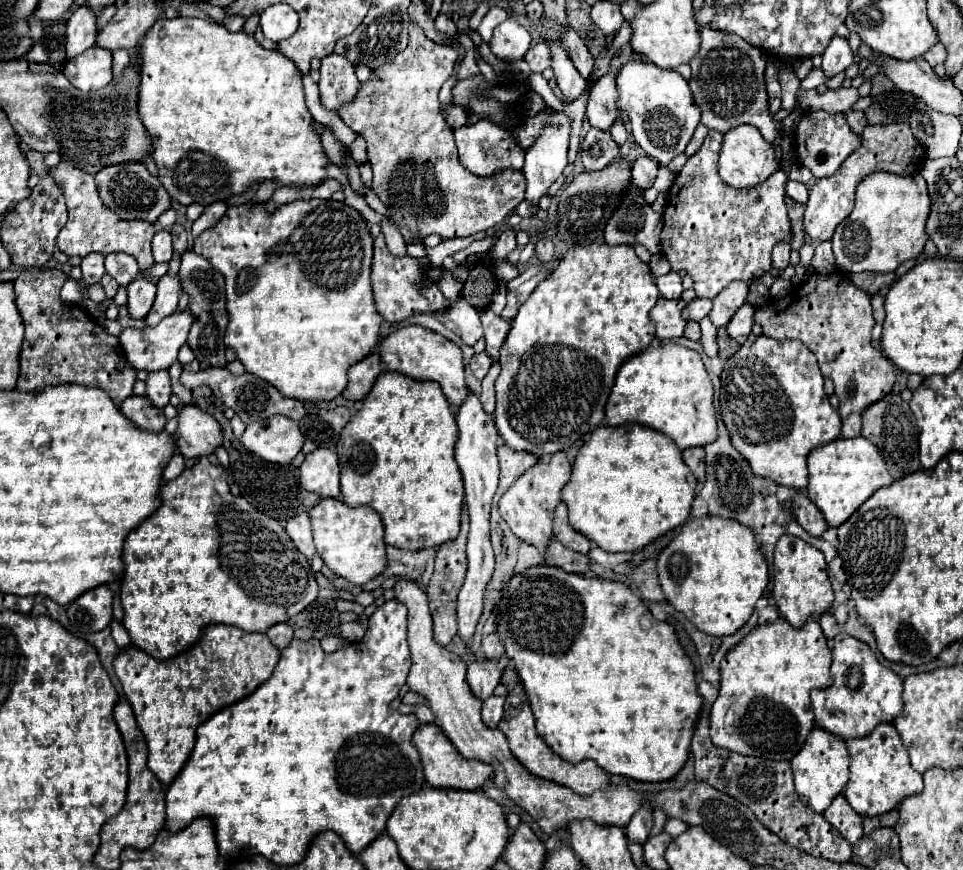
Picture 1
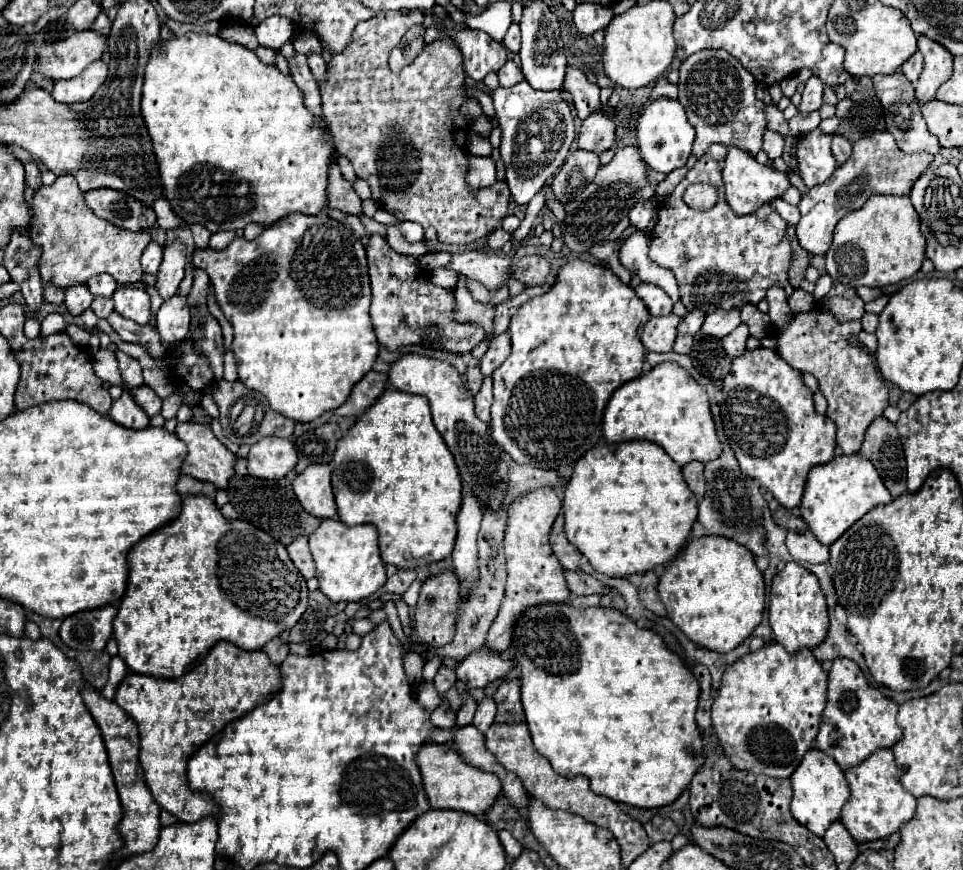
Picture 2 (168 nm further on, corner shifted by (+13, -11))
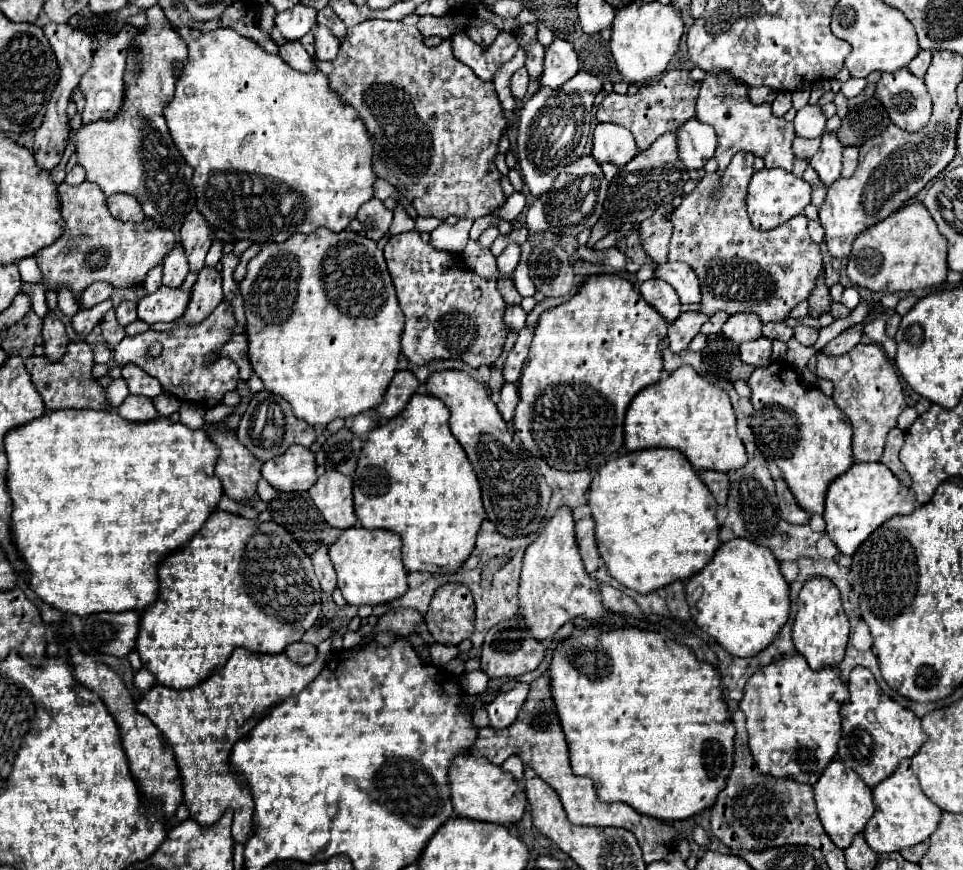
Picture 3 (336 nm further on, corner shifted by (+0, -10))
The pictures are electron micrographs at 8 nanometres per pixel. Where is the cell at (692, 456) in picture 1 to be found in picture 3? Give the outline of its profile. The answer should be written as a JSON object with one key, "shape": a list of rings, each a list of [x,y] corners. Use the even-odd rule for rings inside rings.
{"shape":[[[699,471],[699,477],[709,487],[709,491],[717,499],[717,503],[725,505],[727,495],[729,495],[729,475],[727,473],[717,473],[717,471]]]}

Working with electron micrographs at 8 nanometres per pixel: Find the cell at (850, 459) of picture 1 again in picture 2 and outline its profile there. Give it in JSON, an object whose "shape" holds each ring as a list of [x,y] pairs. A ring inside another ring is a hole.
{"shape":[[[836,456],[828,464],[818,464],[808,472],[806,488],[802,502],[798,506],[798,514],[806,520],[808,528],[814,532],[814,536],[830,546],[834,540],[838,540],[858,518],[862,518],[870,508],[878,504],[892,502],[890,492],[882,484],[876,468],[870,460],[862,456]]]}

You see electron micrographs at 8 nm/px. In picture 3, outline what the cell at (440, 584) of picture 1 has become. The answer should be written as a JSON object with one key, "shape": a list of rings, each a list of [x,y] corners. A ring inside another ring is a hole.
{"shape":[[[447,583],[439,587],[425,615],[429,633],[437,643],[459,645],[475,631],[475,603],[469,587]]]}

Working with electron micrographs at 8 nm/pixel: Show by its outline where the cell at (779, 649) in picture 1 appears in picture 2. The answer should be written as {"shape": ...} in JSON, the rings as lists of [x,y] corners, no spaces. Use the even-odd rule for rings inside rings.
{"shape":[[[774,640],[730,664],[712,704],[712,728],[734,768],[788,778],[816,738],[826,682],[828,676],[810,648],[790,656]]]}

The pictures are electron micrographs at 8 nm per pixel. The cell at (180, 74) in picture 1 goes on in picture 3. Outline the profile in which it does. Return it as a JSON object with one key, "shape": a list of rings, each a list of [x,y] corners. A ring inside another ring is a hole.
{"shape":[[[215,29],[211,33],[203,33],[201,39],[189,43],[189,63],[183,67],[183,75],[177,81],[175,97],[165,107],[167,125],[171,131],[171,137],[185,157],[187,165],[193,167],[193,185],[197,193],[197,209],[205,215],[205,219],[215,227],[223,229],[227,233],[233,233],[237,239],[249,239],[253,243],[283,243],[295,233],[311,233],[319,227],[325,227],[329,231],[345,231],[349,223],[357,217],[357,211],[363,203],[367,203],[373,197],[373,183],[377,179],[373,171],[373,143],[367,135],[363,119],[359,119],[359,113],[341,101],[337,91],[329,87],[329,79],[321,73],[301,73],[291,69],[279,55],[271,55],[263,51],[253,39],[241,37],[233,29]]]}

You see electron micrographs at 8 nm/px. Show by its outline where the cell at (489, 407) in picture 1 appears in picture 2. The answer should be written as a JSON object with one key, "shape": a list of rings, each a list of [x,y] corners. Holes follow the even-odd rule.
{"shape":[[[486,376],[482,382],[482,388],[478,390],[478,394],[474,396],[474,408],[476,408],[476,416],[482,422],[490,422],[490,404],[492,404],[492,378]]]}

